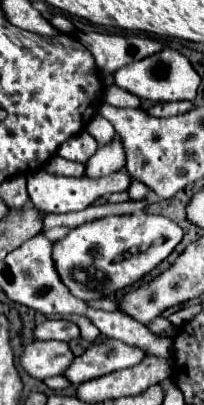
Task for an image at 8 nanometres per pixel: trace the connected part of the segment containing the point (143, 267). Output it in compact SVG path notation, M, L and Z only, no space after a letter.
M164 215L102 217L72 229L54 245L54 263L70 293L84 301L106 299L138 283L182 241L182 227Z

